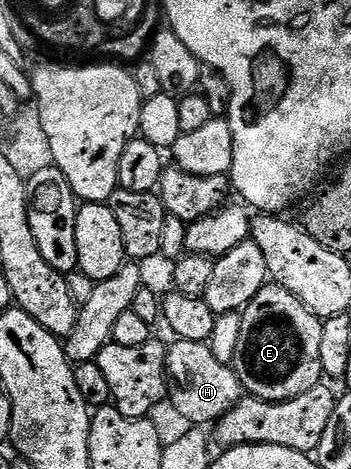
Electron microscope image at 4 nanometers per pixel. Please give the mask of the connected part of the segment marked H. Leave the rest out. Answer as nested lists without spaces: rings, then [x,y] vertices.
[[[176,340],[168,346],[168,385],[170,406],[177,410],[188,424],[215,424],[234,404],[245,397],[240,378],[231,365],[214,356],[208,342]]]

